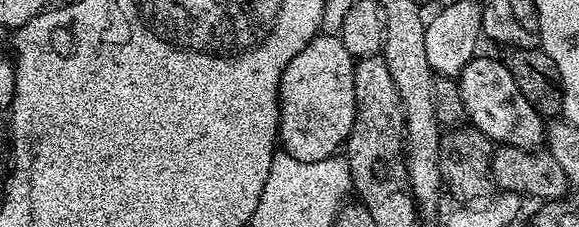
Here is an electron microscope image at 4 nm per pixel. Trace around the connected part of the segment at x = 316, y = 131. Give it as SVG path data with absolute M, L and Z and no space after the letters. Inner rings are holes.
M318 34L291 61L287 61L287 69L283 69L277 97L281 109L279 124L279 143L284 154L295 157L299 161L323 161L342 150L348 140L355 121L355 77L353 65L355 58L343 47L338 36Z

